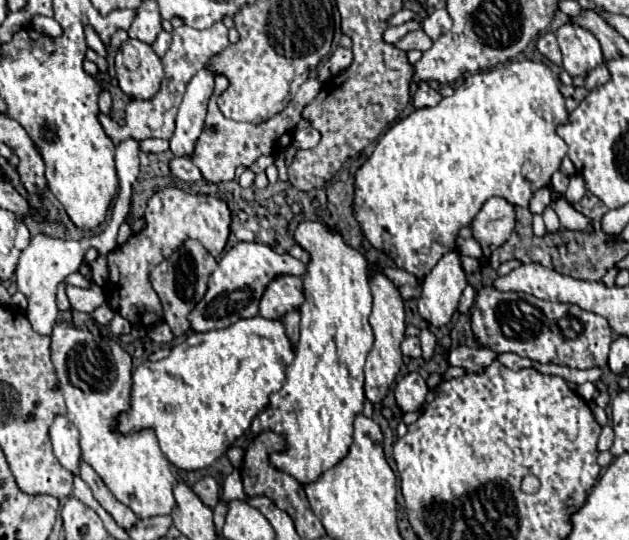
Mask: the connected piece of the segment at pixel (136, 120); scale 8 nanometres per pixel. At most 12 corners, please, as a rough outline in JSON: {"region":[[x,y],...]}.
{"region":[[227,28],[171,32],[165,78],[149,100],[131,98],[133,138],[165,138],[189,80],[229,46]]}

